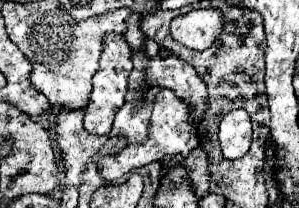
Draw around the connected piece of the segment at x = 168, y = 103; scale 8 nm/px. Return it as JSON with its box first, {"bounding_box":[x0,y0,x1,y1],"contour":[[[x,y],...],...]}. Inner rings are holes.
{"bounding_box":[96,90,200,182],"contour":[[[160,90],[160,94],[154,100],[152,110],[152,122],[150,122],[150,136],[146,144],[138,144],[138,146],[128,146],[124,148],[120,154],[112,154],[112,156],[102,156],[96,162],[96,170],[98,174],[106,180],[106,182],[120,182],[122,174],[128,174],[134,168],[146,166],[150,162],[158,162],[164,156],[170,154],[182,154],[188,156],[192,148],[196,148],[200,144],[198,136],[196,136],[196,128],[188,122],[188,108],[186,104],[172,92],[172,90]]]}

